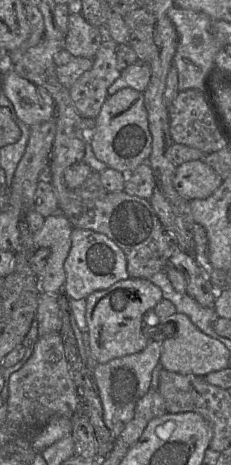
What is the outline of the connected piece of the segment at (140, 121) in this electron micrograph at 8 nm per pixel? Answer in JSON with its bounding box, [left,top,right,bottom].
[89,88,152,174]

